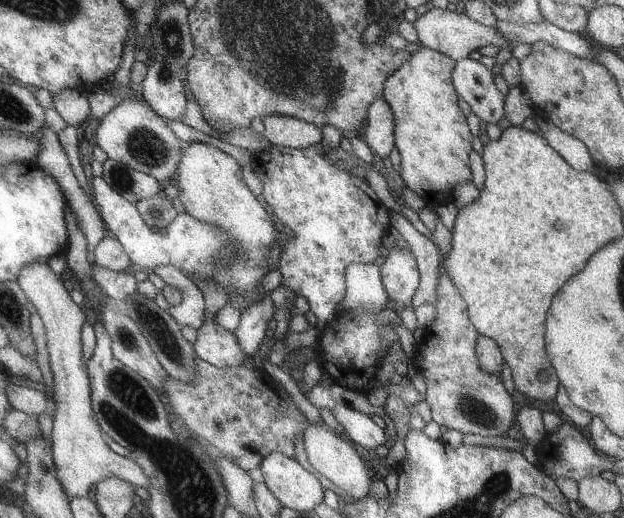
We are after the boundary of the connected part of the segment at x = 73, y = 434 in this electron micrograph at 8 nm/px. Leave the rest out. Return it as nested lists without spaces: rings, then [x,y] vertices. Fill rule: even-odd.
[[[35,262],[27,266],[18,280],[32,307],[43,318],[48,336],[48,350],[54,373],[57,398],[57,414],[52,431],[55,460],[59,468],[61,486],[69,500],[87,497],[91,485],[101,482],[107,476],[117,476],[134,486],[149,490],[149,478],[141,466],[130,457],[123,457],[111,450],[109,439],[101,430],[91,404],[91,386],[86,362],[83,362],[81,328],[85,324],[85,312],[76,304],[65,288],[61,276],[49,266],[49,262]]]

